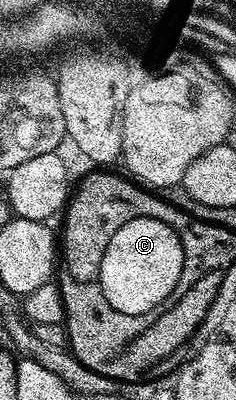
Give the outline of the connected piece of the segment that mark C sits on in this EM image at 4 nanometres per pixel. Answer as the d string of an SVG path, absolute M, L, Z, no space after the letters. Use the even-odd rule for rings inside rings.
M130 219L118 231L114 231L114 239L110 239L110 247L106 247L106 255L102 255L100 277L102 291L106 299L111 299L112 305L126 315L138 315L143 309L149 309L154 303L160 303L166 295L174 291L178 283L178 275L182 272L183 249L179 237L166 223L158 219Z

